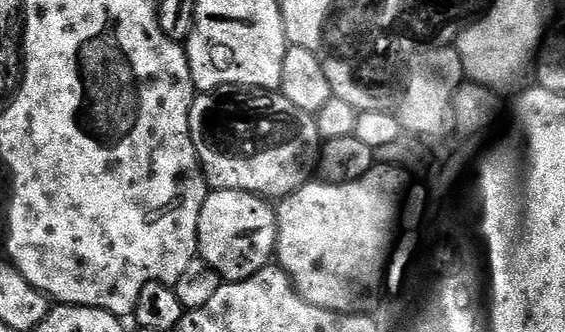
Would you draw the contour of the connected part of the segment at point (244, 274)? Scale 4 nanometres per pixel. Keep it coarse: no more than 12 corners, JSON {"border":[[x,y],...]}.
{"border":[[212,191],[199,256],[224,281],[268,267],[276,209],[262,196]]}

